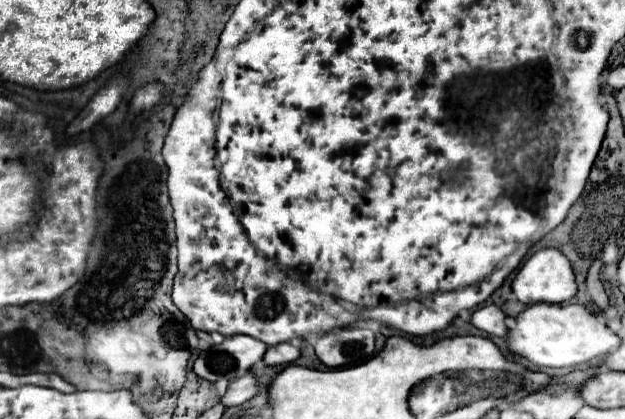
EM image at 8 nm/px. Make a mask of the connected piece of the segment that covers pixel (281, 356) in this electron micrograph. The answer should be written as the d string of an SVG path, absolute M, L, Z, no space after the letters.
M279 343L279 345L273 345L267 349L265 357L263 357L263 363L265 365L287 365L287 363L293 363L297 361L299 357L299 347L293 345L293 343Z

